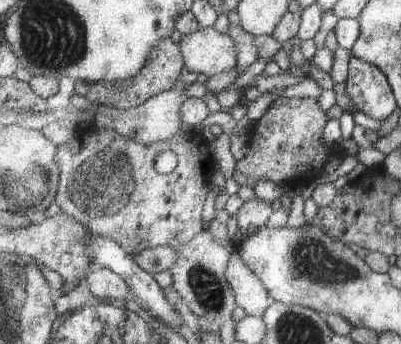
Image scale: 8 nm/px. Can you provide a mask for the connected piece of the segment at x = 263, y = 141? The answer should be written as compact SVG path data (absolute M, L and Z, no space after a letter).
M276 98L263 116L254 122L248 141L250 151L238 161L233 180L239 187L247 186L249 188L253 188L260 180L269 180L285 189L292 185L312 182L315 178L323 175L322 168L327 160L334 160L337 155L346 157L346 154L339 149L335 149L335 145L325 140L324 130L328 124L326 112L320 108L320 102L317 102L314 98Z

